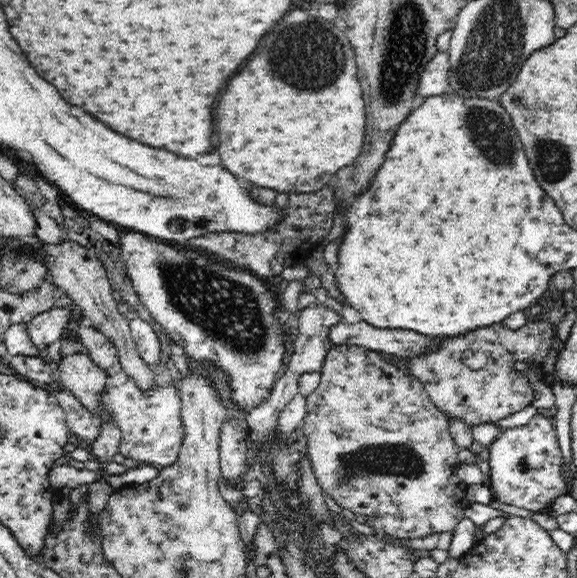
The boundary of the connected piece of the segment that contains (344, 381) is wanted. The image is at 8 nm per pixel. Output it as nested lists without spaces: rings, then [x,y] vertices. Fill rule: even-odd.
[[[336,345],[330,348],[321,367],[322,374],[320,385],[307,395],[306,417],[303,419],[304,435],[307,439],[308,454],[318,484],[323,492],[330,496],[336,504],[344,509],[350,509],[356,516],[364,516],[366,525],[374,528],[379,533],[388,534],[400,539],[425,538],[432,534],[452,532],[465,518],[465,509],[469,502],[465,500],[466,485],[458,477],[458,469],[461,466],[458,453],[461,448],[452,439],[449,430],[447,415],[439,411],[419,384],[415,377],[405,373],[405,369],[396,367],[384,360],[379,352],[362,346]]]

